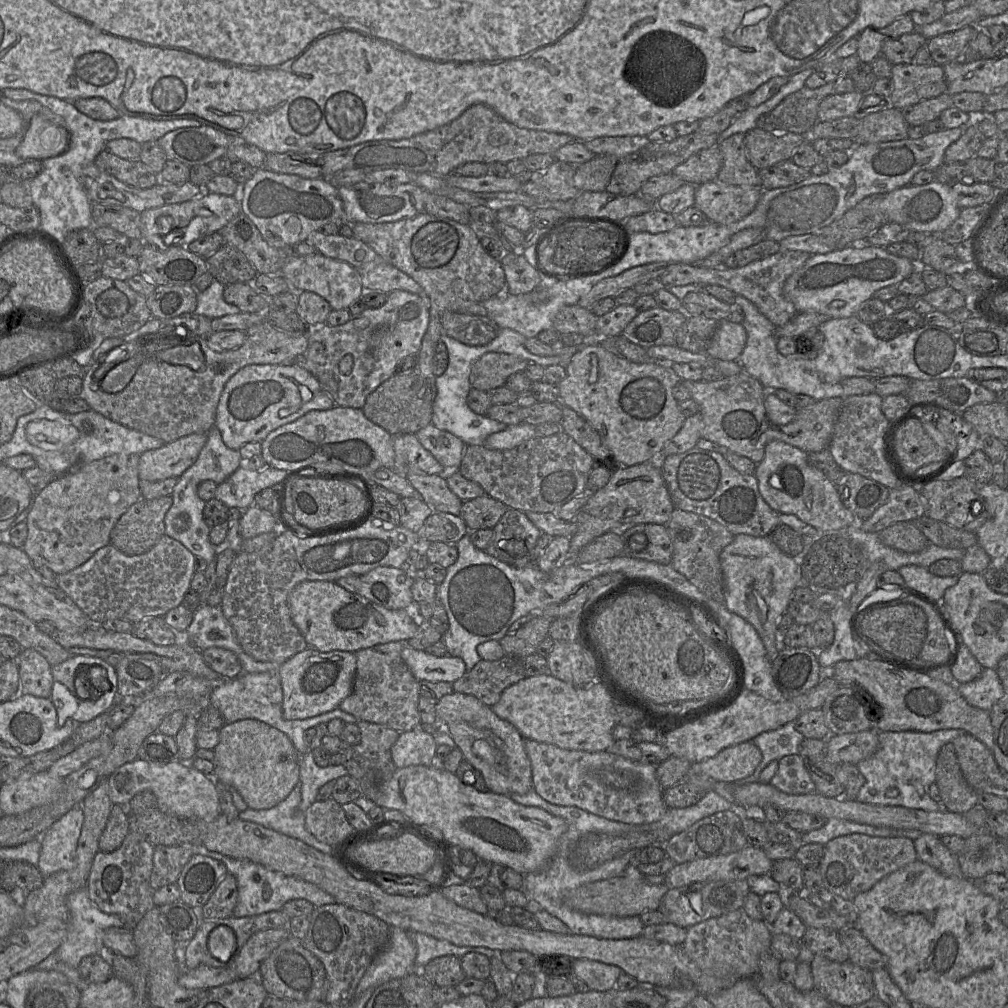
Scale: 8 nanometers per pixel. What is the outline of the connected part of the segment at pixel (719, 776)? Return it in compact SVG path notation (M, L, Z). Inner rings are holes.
M745 741L721 750L715 756L691 764L693 774L705 774L717 782L738 782L751 776L762 760L761 750Z

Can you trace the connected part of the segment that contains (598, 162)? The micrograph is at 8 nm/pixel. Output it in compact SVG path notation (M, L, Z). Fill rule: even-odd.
M595 155L588 162L575 165L575 185L581 191L606 191L618 160L618 157L612 155Z

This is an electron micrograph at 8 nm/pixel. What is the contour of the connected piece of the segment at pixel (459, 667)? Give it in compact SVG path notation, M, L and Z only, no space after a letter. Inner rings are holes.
M410 646L404 647L400 656L418 681L453 683L466 672L465 663L459 657L437 657Z

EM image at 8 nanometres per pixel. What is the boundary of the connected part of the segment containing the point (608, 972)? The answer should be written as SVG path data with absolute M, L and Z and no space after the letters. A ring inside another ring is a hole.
M573 959L573 972L590 990L607 991L616 986L623 970L615 965L589 959Z

